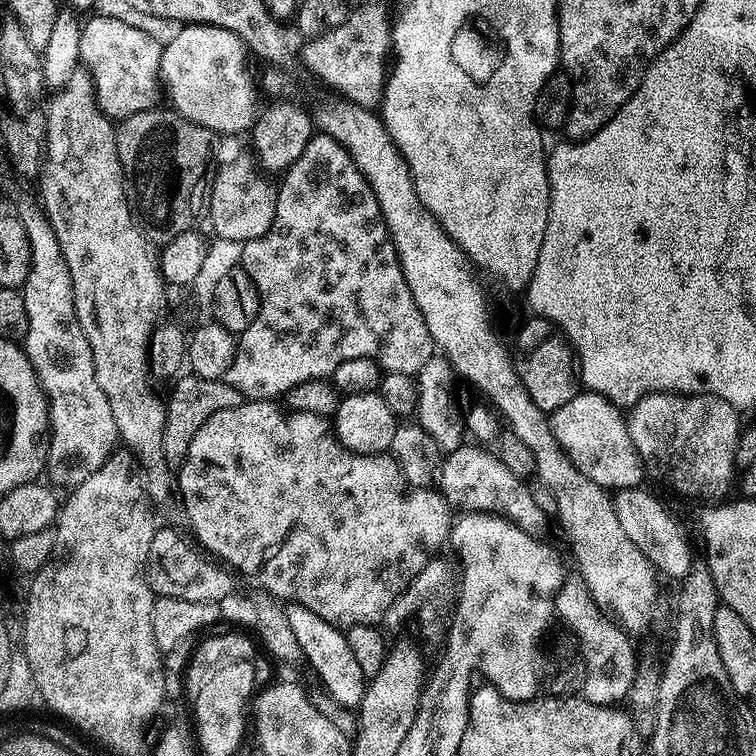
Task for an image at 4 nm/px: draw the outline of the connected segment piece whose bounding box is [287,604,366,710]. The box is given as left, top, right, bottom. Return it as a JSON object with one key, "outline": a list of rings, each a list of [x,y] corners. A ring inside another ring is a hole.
{"outline":[[[292,604],[287,609],[290,618],[290,627],[294,630],[294,635],[298,637],[298,646],[303,659],[308,659],[310,667],[316,671],[316,676],[325,692],[328,692],[338,702],[346,708],[359,709],[364,689],[366,687],[366,677],[362,674],[358,661],[354,658],[354,653],[350,650],[350,642],[347,635],[341,629],[335,628],[326,618],[318,618],[314,610],[306,610],[306,606]]]}

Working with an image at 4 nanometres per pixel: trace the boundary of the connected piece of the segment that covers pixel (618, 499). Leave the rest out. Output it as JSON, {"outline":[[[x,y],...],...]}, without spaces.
{"outline":[[[647,487],[638,488],[621,488],[615,493],[616,513],[618,514],[618,522],[622,522],[622,530],[626,530],[626,535],[630,537],[630,542],[634,542],[634,546],[638,546],[638,550],[642,550],[642,554],[649,560],[652,567],[656,569],[661,577],[669,576],[675,582],[684,579],[694,565],[692,559],[692,548],[688,545],[688,540],[684,537],[684,532],[680,529],[680,524],[674,517],[668,513],[668,508],[655,496],[652,492],[647,492]]]}

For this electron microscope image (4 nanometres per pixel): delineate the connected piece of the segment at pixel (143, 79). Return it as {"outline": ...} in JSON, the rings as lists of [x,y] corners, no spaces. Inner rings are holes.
{"outline":[[[92,16],[80,26],[80,63],[92,80],[96,104],[113,122],[157,107],[161,41],[116,16]]]}

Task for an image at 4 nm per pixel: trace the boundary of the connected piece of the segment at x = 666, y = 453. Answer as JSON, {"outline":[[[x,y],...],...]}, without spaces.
{"outline":[[[654,392],[631,405],[626,419],[634,450],[638,450],[640,461],[644,463],[644,471],[649,477],[657,476],[658,479],[665,480],[674,491],[681,492],[684,496],[708,500],[704,502],[720,502],[727,497],[724,495],[734,488],[734,481],[738,476],[736,451],[742,431],[740,416],[741,413],[733,404],[717,396]]]}

